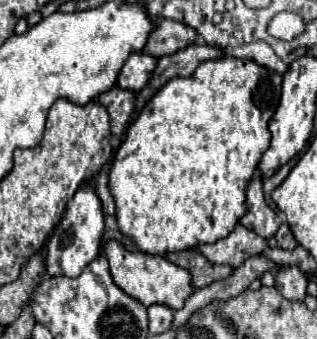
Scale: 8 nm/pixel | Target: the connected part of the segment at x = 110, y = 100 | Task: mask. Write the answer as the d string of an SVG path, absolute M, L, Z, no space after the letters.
M115 86L109 92L99 94L97 100L107 108L111 116L111 134L115 138L121 138L135 112L135 92Z

